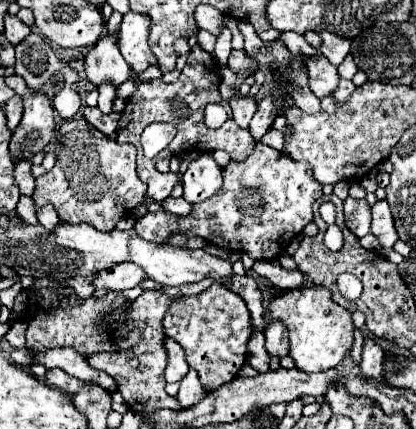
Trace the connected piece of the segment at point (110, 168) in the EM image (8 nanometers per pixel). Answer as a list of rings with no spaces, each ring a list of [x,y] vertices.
[[[74,117],[60,127],[56,157],[54,169],[36,179],[36,191],[32,195],[36,209],[50,203],[60,219],[88,223],[98,231],[112,231],[124,215],[138,203],[144,203],[146,185],[136,173],[136,147],[108,139],[82,117]]]

